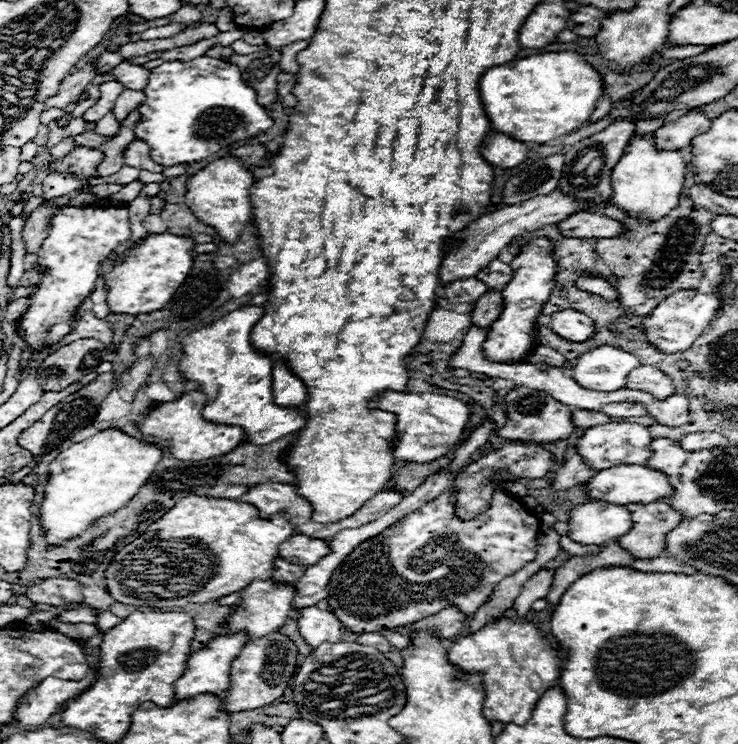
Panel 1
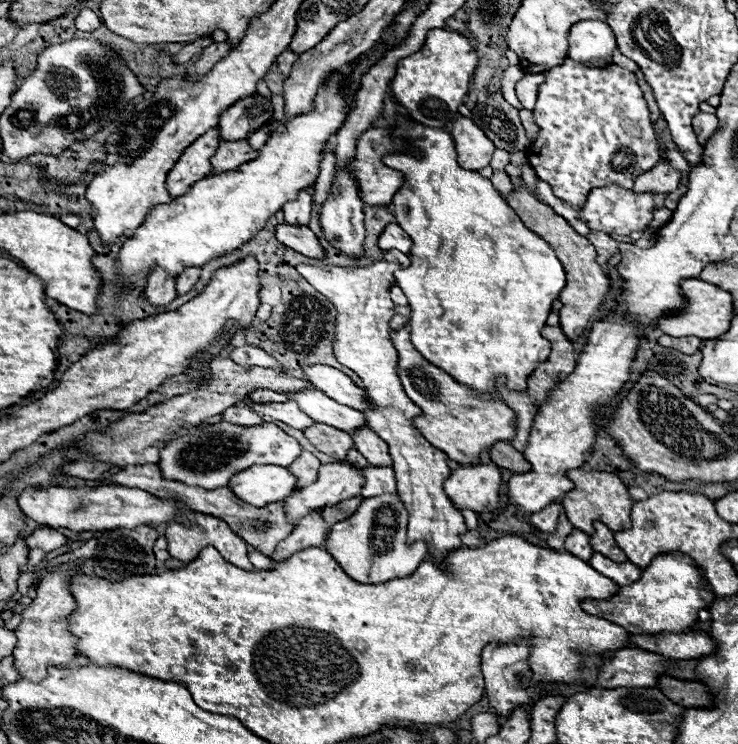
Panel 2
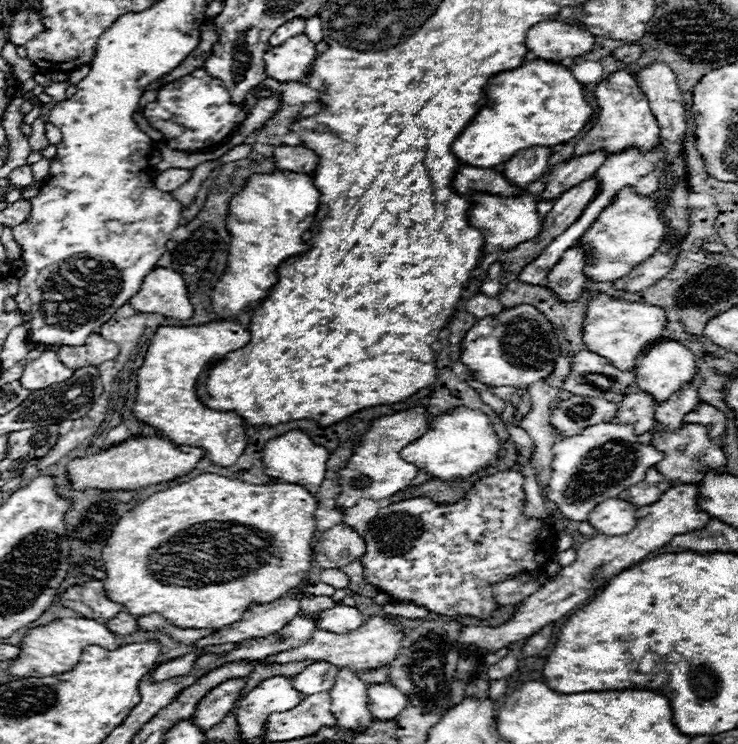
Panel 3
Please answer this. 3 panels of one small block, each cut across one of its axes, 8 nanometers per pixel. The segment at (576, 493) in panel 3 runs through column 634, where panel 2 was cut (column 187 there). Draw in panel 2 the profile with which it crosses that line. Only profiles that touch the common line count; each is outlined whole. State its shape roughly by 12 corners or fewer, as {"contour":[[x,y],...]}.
{"contour":[[274,424],[192,428],[160,452],[166,480],[228,486],[252,464],[288,468],[300,444]]}

